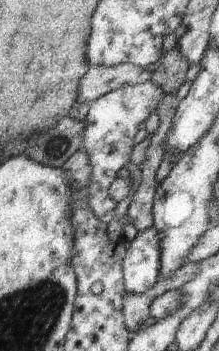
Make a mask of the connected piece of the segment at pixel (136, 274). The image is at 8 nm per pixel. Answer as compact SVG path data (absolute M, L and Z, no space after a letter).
M156 229L139 232L123 259L125 292L144 295L157 283L160 268L160 241Z

